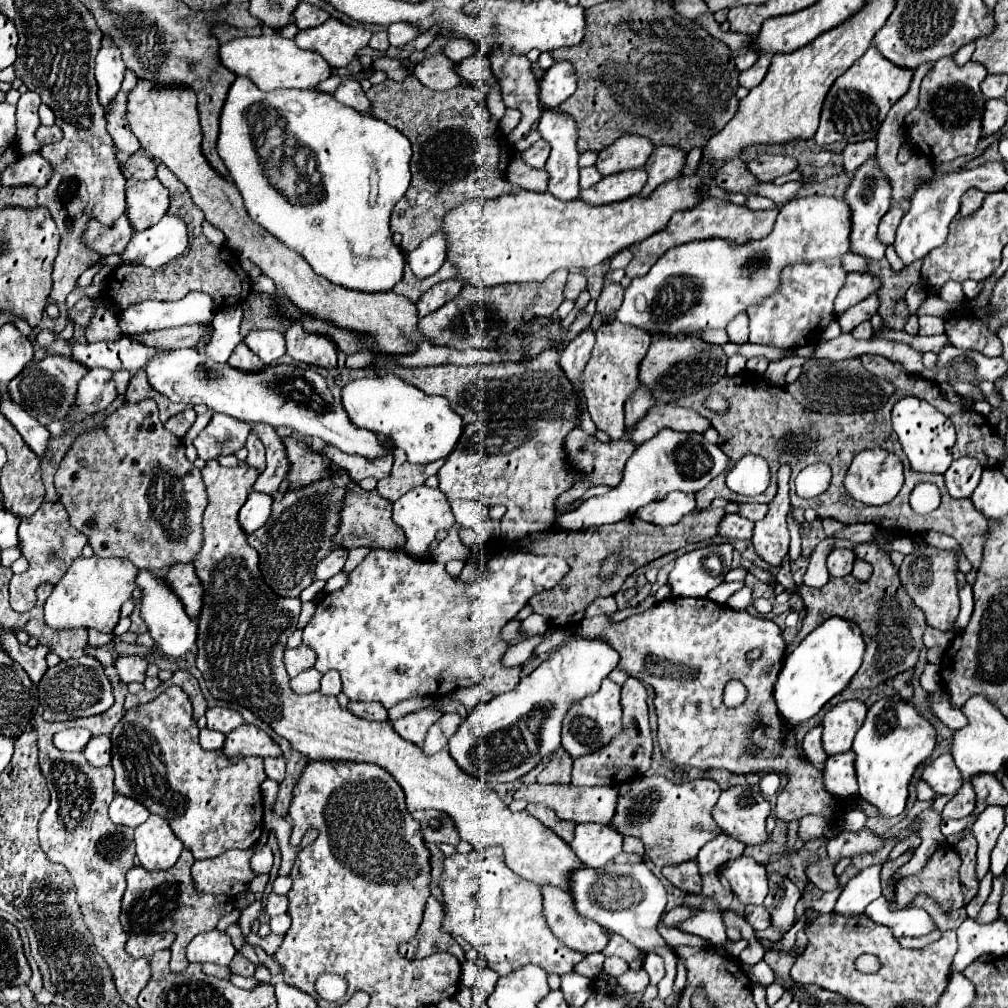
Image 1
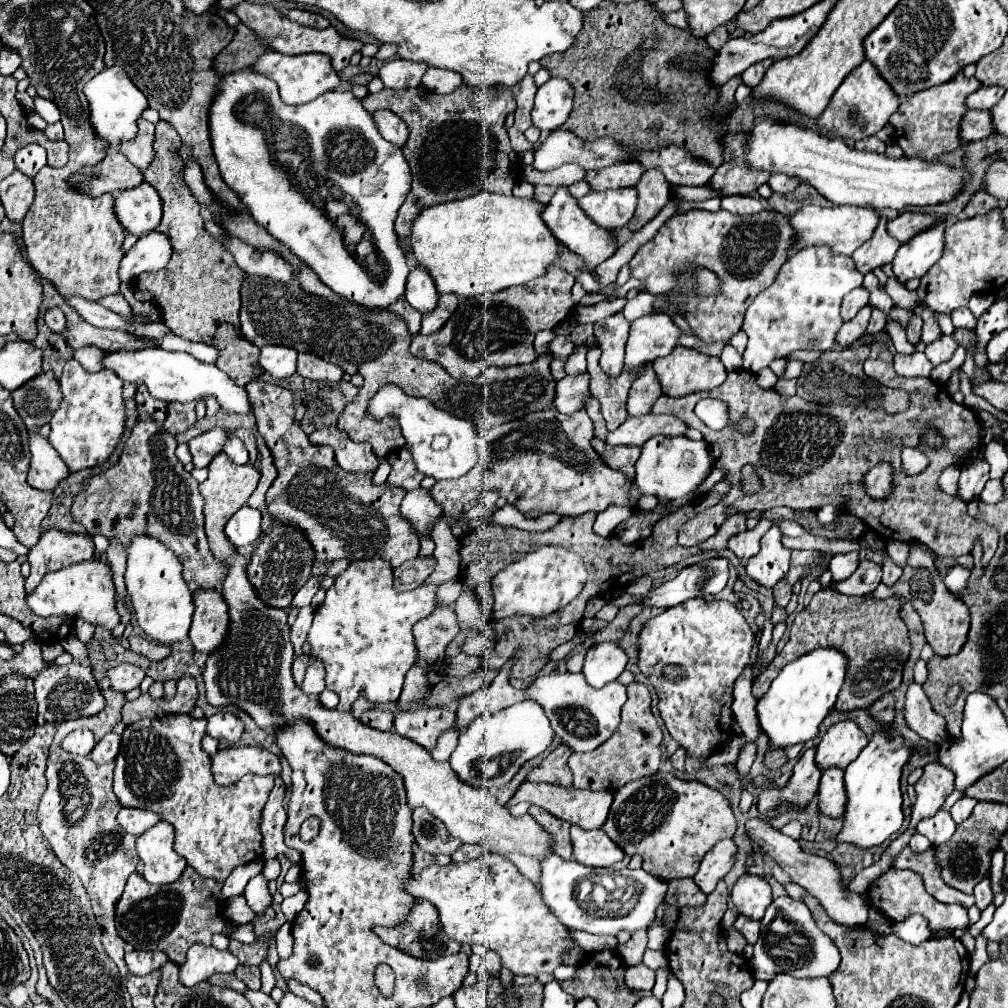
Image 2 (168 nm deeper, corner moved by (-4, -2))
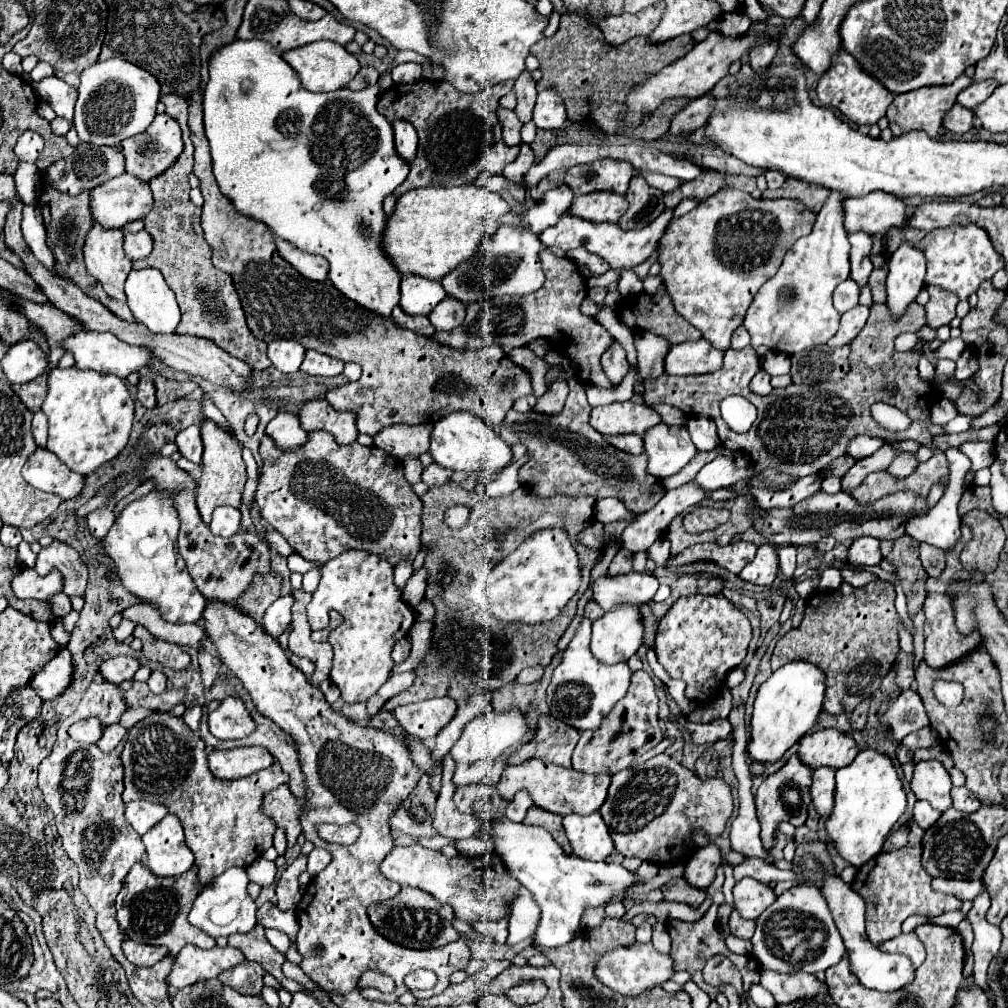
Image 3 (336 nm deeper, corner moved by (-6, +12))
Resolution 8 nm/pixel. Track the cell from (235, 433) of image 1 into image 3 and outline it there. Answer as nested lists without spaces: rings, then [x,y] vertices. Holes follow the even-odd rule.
[[[193,424],[185,430],[181,430],[175,438],[177,450],[183,458],[191,460],[193,464],[201,464],[201,454],[203,454],[203,442],[201,442],[201,426]]]

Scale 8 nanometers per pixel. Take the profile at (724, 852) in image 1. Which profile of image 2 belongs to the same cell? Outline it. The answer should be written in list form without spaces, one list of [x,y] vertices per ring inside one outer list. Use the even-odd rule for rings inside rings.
[[[731,838],[719,840],[719,844],[715,844],[711,852],[707,852],[697,874],[693,876],[695,884],[699,884],[699,888],[705,894],[709,894],[717,886],[717,882],[733,868],[735,856],[737,856],[737,844]]]

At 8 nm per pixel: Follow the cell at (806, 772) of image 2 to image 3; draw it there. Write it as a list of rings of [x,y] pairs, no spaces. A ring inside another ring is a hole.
[[[791,756],[789,762],[775,774],[767,776],[763,780],[763,784],[757,788],[755,792],[755,804],[757,804],[757,816],[759,816],[759,824],[761,824],[761,840],[763,840],[763,848],[765,852],[769,852],[775,846],[775,834],[781,822],[791,822],[793,826],[803,826],[807,820],[807,808],[811,804],[811,794],[809,794],[809,786],[811,786],[811,768],[807,768],[799,756]]]

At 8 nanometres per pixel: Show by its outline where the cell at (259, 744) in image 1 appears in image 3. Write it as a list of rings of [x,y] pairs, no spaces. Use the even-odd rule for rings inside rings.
[[[259,746],[235,748],[229,752],[211,752],[209,770],[221,780],[239,780],[273,764],[273,756]]]

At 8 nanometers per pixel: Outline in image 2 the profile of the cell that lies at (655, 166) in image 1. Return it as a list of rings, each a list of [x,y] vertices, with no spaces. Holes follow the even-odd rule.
[[[655,168],[643,172],[643,176],[635,188],[639,192],[639,204],[637,204],[635,216],[627,224],[631,232],[641,230],[651,218],[657,216],[657,212],[671,198],[671,186],[667,184],[663,172],[657,172]]]

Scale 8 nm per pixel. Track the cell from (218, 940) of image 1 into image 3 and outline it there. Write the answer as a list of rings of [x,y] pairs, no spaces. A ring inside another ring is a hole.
[[[189,944],[175,956],[173,968],[167,974],[167,986],[181,990],[185,986],[191,986],[193,982],[217,978],[221,972],[231,970],[243,960],[245,956],[241,954],[241,950],[231,946],[225,948],[215,946],[211,950],[203,950]]]

